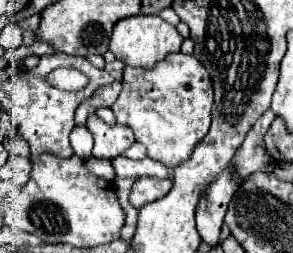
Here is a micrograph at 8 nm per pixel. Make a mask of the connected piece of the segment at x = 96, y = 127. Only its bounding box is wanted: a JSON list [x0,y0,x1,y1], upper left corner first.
[86,115,134,161]

